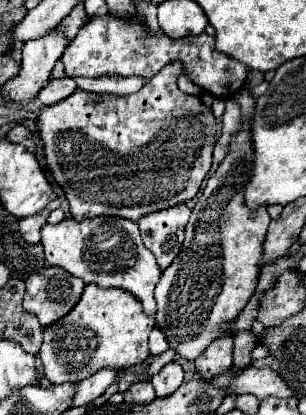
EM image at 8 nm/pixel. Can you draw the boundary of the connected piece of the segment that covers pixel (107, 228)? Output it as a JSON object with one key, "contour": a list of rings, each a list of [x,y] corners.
{"contour":[[[67,217],[57,225],[43,225],[41,245],[45,249],[47,265],[63,267],[85,283],[125,289],[141,301],[147,315],[155,317],[157,303],[153,297],[153,289],[161,279],[161,269],[157,267],[153,253],[143,245],[137,223],[123,217],[93,217],[83,221]]]}

